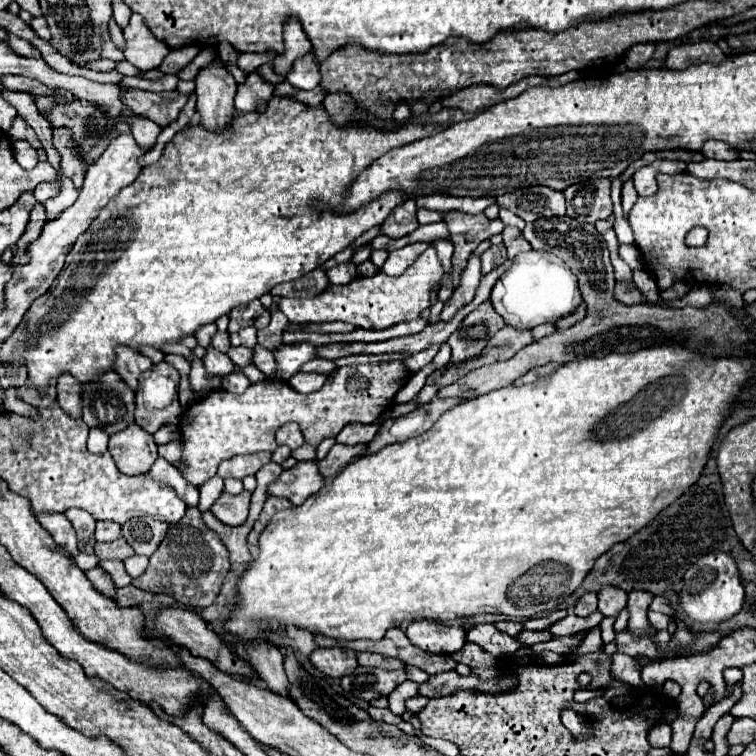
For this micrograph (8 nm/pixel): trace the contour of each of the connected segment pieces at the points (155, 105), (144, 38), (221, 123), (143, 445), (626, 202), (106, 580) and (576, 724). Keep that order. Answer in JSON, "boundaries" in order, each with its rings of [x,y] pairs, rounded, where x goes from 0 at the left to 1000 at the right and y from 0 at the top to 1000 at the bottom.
{"boundaries":[[[[163,116],[163,138],[181,153],[208,161],[213,169],[234,156],[247,135],[237,122],[192,122],[181,116]]],[[[184,19],[173,21],[171,32],[163,37],[163,45],[168,56],[163,66],[165,77],[189,95],[205,93],[224,71],[224,63],[200,45],[200,40]]],[[[287,77],[263,93],[258,103],[261,146],[266,148],[266,164],[274,172],[295,172],[311,151],[308,130],[313,108],[303,98],[300,87]]],[[[171,561],[165,569],[147,574],[144,601],[149,603],[155,619],[173,630],[197,624],[200,614],[210,603],[202,577],[181,561]]],[[[832,235],[832,238],[824,243],[824,278],[832,280],[832,278],[837,275],[837,270],[840,270],[840,265],[843,265],[843,254],[840,254],[840,249],[837,249],[837,238]]],[[[126,749],[126,751],[115,754],[115,757],[112,757],[112,762],[123,770],[123,775],[126,775],[131,783],[136,783],[136,786],[139,786],[139,788],[144,788],[144,791],[152,791],[155,778],[152,778],[152,772],[149,772],[147,762],[142,762],[142,757],[139,757],[134,749]]],[[[749,937],[742,942],[742,955],[758,968],[758,974],[766,974],[766,976],[774,974],[771,950],[757,938]]]]}

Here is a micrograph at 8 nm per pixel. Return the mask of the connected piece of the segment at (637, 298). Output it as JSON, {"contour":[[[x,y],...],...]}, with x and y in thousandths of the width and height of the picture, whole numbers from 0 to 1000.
{"contour":[[[816,373],[813,378],[813,397],[821,402],[829,402],[829,405],[837,405],[837,402],[856,402],[856,394],[845,386],[845,381],[837,376],[837,373]]]}

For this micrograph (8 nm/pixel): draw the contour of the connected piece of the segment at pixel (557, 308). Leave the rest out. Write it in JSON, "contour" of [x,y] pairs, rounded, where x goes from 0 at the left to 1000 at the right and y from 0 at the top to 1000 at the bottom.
{"contour":[[[689,333],[679,341],[676,354],[657,370],[649,399],[655,413],[684,437],[702,437],[721,426],[737,426],[769,402],[769,386],[758,360],[729,333]]]}

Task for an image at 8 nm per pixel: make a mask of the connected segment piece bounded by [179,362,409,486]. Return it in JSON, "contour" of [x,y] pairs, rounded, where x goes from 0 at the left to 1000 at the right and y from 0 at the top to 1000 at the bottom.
{"contour":[[[525,479],[499,489],[440,489],[427,513],[414,521],[396,521],[369,500],[351,500],[332,508],[321,521],[282,516],[239,550],[245,608],[237,622],[247,638],[266,643],[287,627],[290,611],[300,606],[345,595],[361,598],[366,593],[364,571],[380,558],[393,558],[403,585],[422,590],[430,579],[443,579],[459,561],[493,561],[520,534],[525,516],[533,513],[538,503],[541,489],[533,479]]]}

